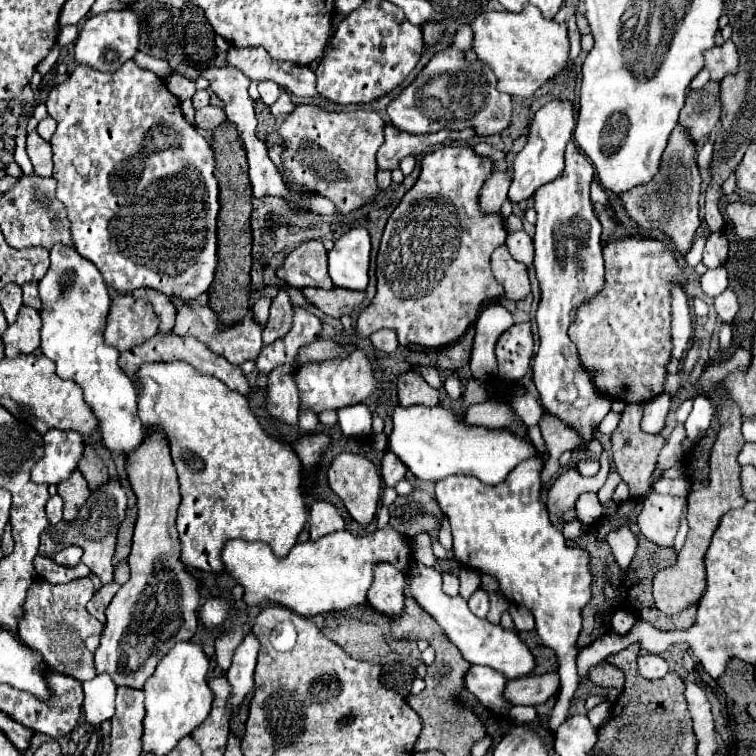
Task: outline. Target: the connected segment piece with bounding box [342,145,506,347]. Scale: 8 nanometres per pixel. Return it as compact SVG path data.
M446 145L422 159L422 173L416 185L402 197L400 205L390 215L380 251L378 251L378 293L374 301L358 315L358 325L352 337L342 339L344 343L356 345L368 339L378 329L396 329L400 345L424 345L444 347L458 341L470 323L476 321L482 305L504 295L500 283L496 283L490 271L492 251L506 241L506 229L502 221L482 215L478 207L478 193L484 181L492 175L494 161L474 153L468 145Z

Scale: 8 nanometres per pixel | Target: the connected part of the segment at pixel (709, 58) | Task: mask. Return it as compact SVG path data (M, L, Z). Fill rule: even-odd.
M726 41L720 47L712 47L704 53L704 69L710 73L712 81L722 81L724 75L736 73L738 67L738 51L732 41Z

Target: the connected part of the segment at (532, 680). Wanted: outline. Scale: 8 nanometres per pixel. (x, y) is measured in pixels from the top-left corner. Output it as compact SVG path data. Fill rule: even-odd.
M556 671L536 675L536 677L520 677L512 679L506 689L508 701L512 705L540 705L546 699L554 697L560 689L560 677Z

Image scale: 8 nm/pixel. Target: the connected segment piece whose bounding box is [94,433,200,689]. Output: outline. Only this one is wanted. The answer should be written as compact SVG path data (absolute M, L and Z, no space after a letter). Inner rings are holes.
M152 433L152 437L144 439L144 445L128 459L126 471L138 499L138 519L128 557L130 581L120 587L106 609L106 625L94 663L96 673L108 673L116 685L142 689L148 677L152 677L160 657L164 657L176 641L194 637L198 629L196 609L200 605L200 589L198 579L188 573L180 561L180 541L174 527L180 505L178 477L168 453L168 443L160 433ZM168 603L174 605L170 611L166 609Z

